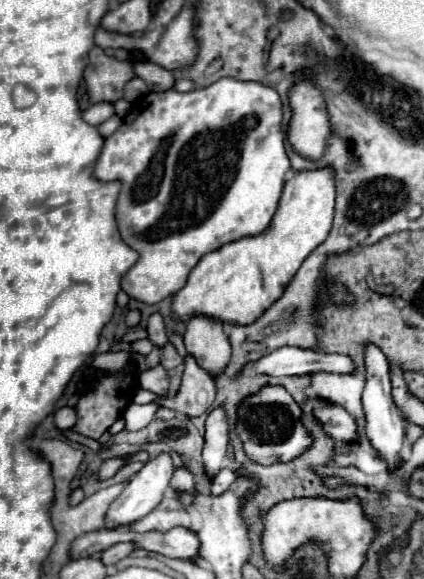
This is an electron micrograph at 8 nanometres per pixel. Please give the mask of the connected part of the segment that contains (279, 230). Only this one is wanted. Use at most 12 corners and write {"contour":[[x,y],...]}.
{"contour":[[335,167],[295,171],[269,227],[207,253],[173,315],[251,325],[327,239]]}

